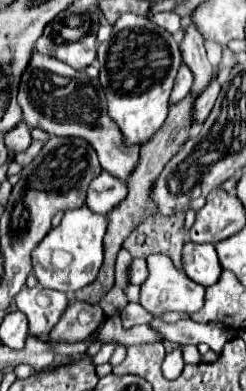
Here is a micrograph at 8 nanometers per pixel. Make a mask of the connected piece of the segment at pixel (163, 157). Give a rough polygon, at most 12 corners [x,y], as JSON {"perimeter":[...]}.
{"perimeter":[[189,92],[141,146],[129,194],[109,212],[103,266],[77,300],[99,304],[113,286],[115,258],[145,218],[165,164],[189,138]]}

